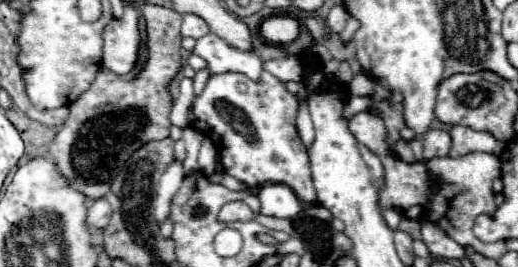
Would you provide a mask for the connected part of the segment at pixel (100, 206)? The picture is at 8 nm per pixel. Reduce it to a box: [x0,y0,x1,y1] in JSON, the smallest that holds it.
[88,198,112,228]

